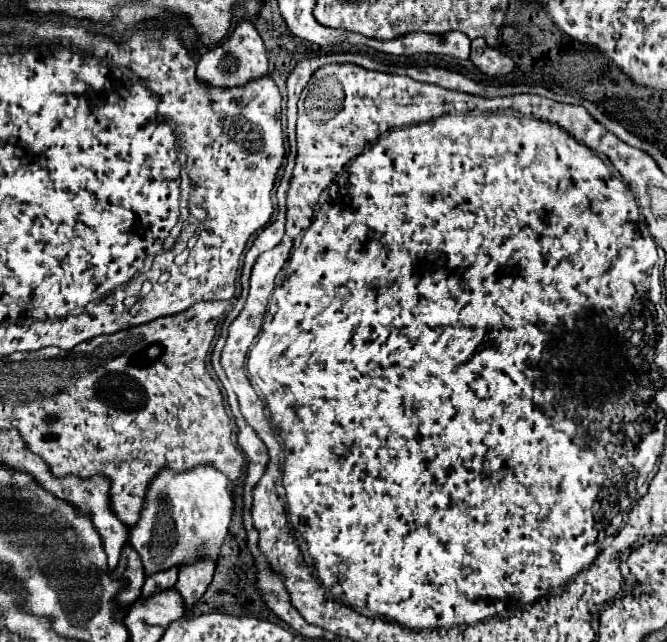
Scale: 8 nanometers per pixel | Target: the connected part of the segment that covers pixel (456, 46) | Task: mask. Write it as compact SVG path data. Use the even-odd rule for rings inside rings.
M414 33L412 55L416 53L434 53L434 55L450 55L456 59L468 59L470 55L470 39L462 33Z

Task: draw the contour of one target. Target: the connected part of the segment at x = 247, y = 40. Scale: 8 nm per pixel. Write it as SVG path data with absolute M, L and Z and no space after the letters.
M250 21L240 23L228 39L222 41L216 49L204 53L196 65L196 75L208 87L244 87L246 83L268 75L268 57L262 37Z

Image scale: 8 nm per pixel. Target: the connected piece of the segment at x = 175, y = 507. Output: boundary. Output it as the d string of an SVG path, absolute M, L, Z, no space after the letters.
M198 465L182 473L162 469L156 475L150 483L142 517L130 533L130 545L136 549L146 577L170 567L196 563L200 559L218 561L232 517L232 497L226 487L226 475L208 465Z

